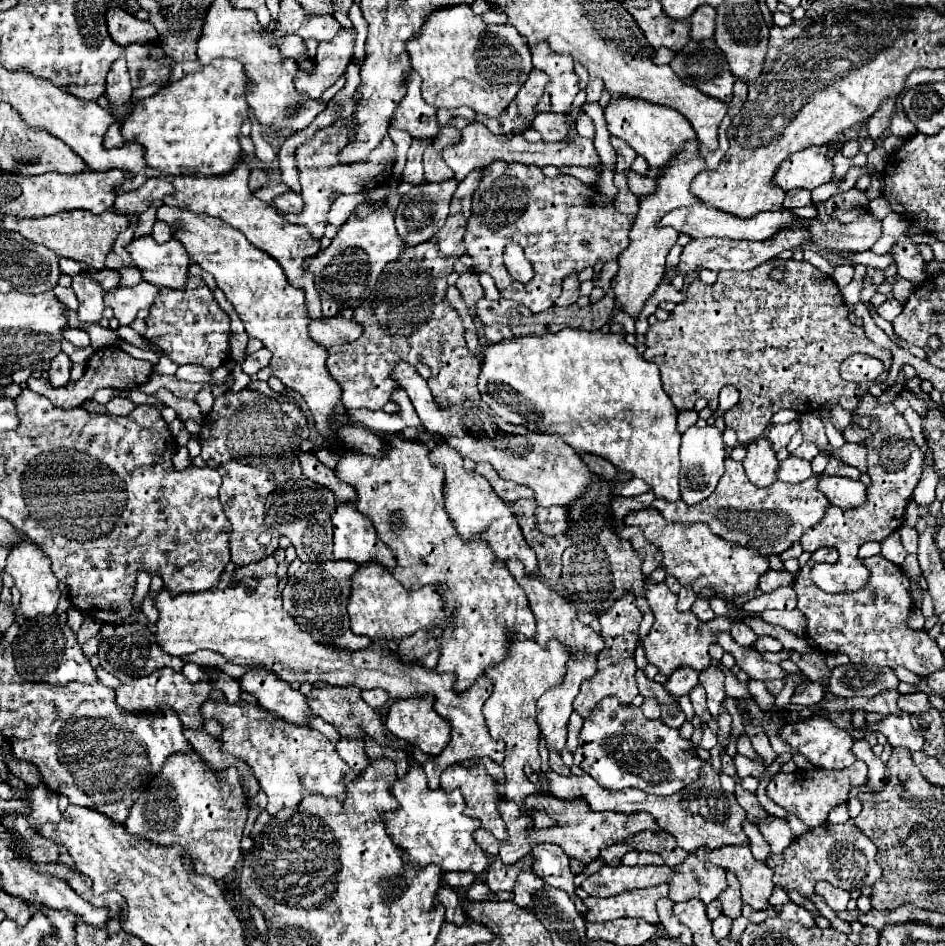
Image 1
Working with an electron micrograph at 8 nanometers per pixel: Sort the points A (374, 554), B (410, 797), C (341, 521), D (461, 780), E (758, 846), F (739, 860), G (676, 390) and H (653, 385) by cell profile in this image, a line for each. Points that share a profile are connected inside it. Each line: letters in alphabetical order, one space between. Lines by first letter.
A C
B
D
E
F
G
H

